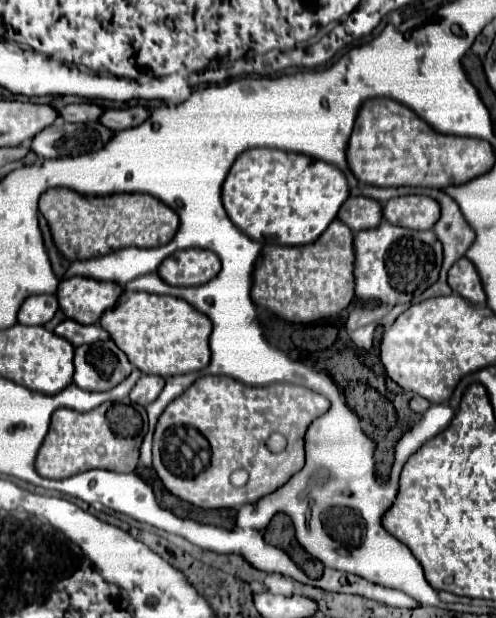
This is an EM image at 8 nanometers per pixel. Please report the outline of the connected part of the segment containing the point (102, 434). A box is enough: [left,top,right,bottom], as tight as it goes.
[35,402,141,480]

